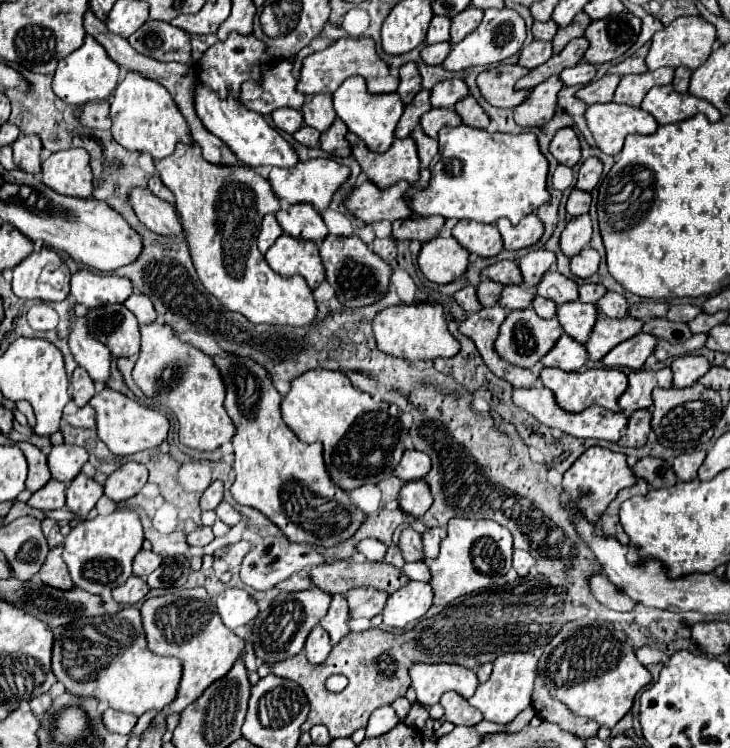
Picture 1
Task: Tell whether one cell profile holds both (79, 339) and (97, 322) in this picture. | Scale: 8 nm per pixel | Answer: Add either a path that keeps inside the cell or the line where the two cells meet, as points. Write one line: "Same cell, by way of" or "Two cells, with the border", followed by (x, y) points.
Two cells, with the border (83, 314), (87, 319), (89, 334), (103, 344), (106, 344), (113, 358)

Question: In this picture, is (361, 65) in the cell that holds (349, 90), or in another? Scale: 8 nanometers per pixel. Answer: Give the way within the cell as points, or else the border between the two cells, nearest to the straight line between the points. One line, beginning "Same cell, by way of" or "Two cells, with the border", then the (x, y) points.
Two cells, with the border (332, 94), (352, 75), (363, 77), (366, 80), (367, 90), (370, 93), (388, 94), (396, 92)

